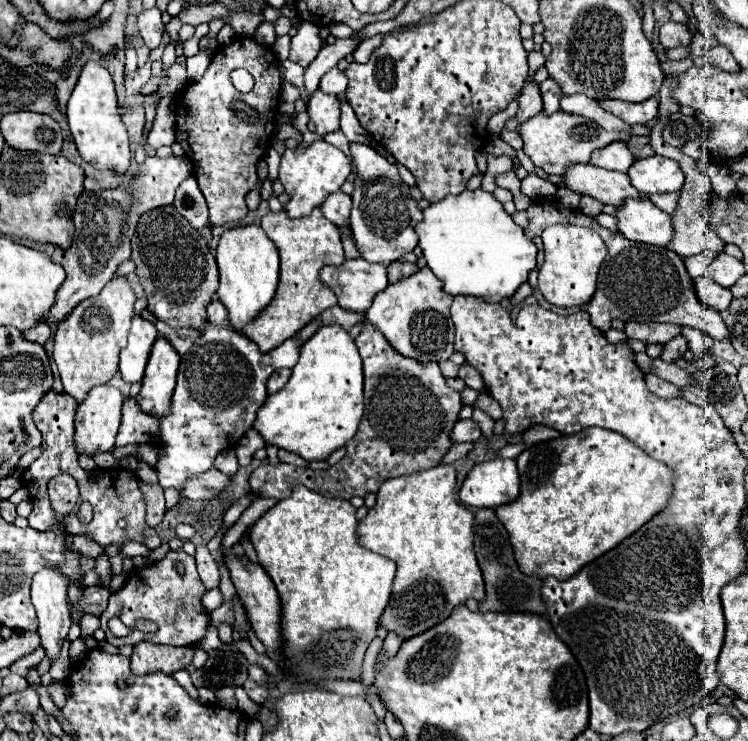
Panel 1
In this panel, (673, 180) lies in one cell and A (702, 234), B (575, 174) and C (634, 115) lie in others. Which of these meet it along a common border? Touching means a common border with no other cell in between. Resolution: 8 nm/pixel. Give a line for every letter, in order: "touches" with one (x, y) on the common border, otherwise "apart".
A: touches (677, 165)
B: touches (633, 185)
C: apart

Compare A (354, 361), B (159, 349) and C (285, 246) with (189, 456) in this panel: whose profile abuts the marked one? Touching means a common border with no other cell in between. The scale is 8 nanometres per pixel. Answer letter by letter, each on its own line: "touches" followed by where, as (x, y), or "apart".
A: touches (258, 409)
B: touches (174, 388)
C: touches (259, 348)

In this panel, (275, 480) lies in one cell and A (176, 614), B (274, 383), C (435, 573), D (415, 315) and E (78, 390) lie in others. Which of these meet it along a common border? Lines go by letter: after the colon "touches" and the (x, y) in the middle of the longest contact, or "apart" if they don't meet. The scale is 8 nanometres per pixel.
A: apart
B: apart
C: touches (406, 475)
D: touches (397, 350)
E: apart

